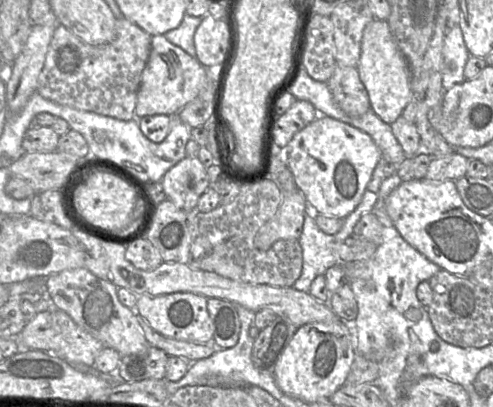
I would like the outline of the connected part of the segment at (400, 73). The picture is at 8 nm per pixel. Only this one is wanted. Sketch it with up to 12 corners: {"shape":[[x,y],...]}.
{"shape":[[386,20],[362,35],[358,74],[385,123],[410,100],[412,72]]}

